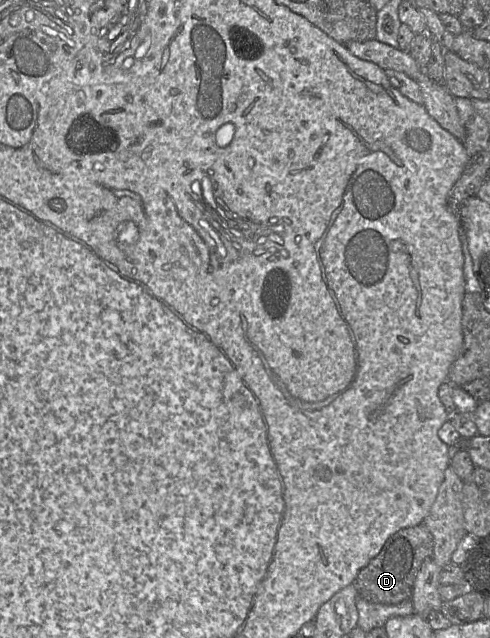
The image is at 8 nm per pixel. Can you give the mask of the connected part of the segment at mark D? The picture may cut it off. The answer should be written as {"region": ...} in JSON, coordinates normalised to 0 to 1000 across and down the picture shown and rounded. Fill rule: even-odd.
{"region":[[[865,820],[810,832],[790,845],[771,870],[733,895],[720,914],[733,936],[786,948],[810,948],[839,939],[849,903],[884,868],[884,842]]]}

